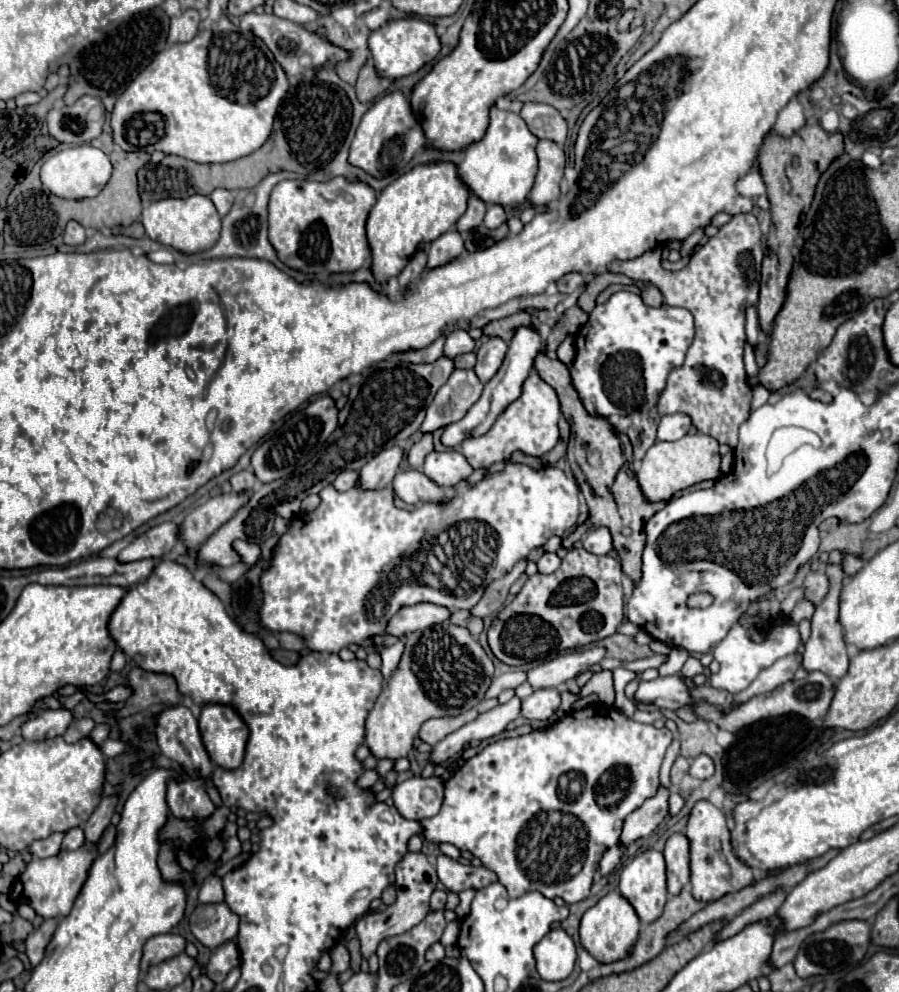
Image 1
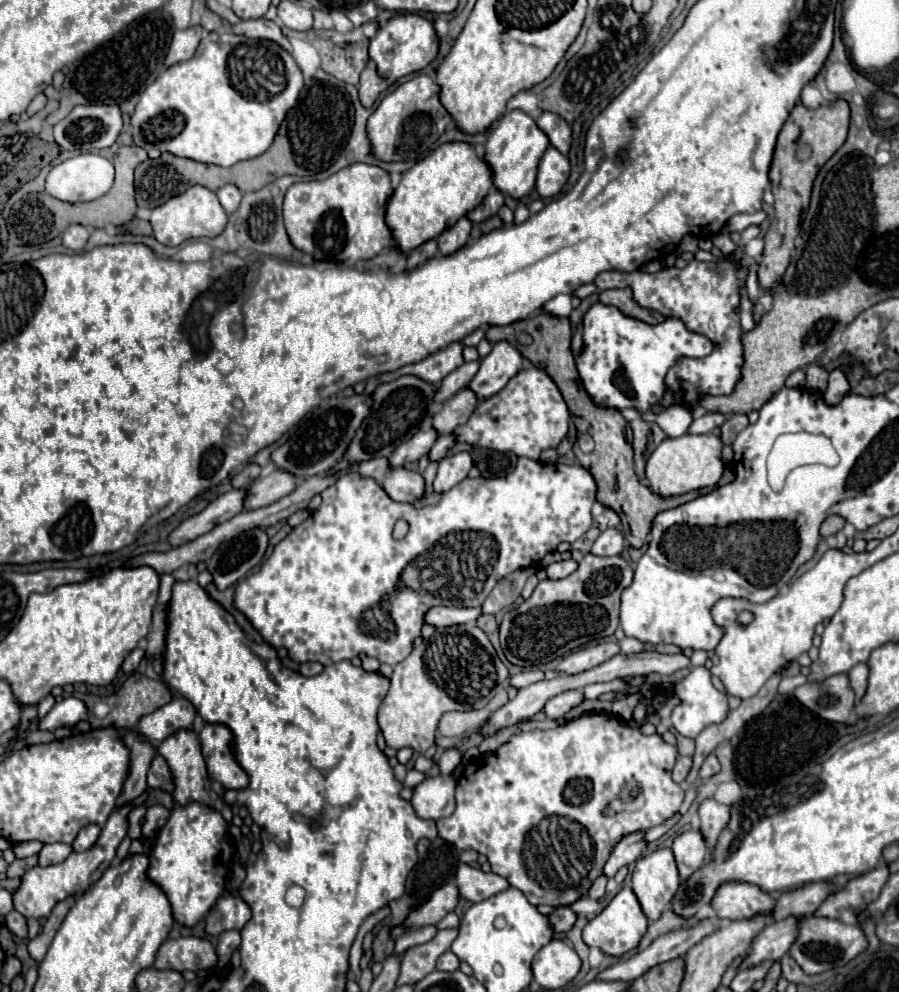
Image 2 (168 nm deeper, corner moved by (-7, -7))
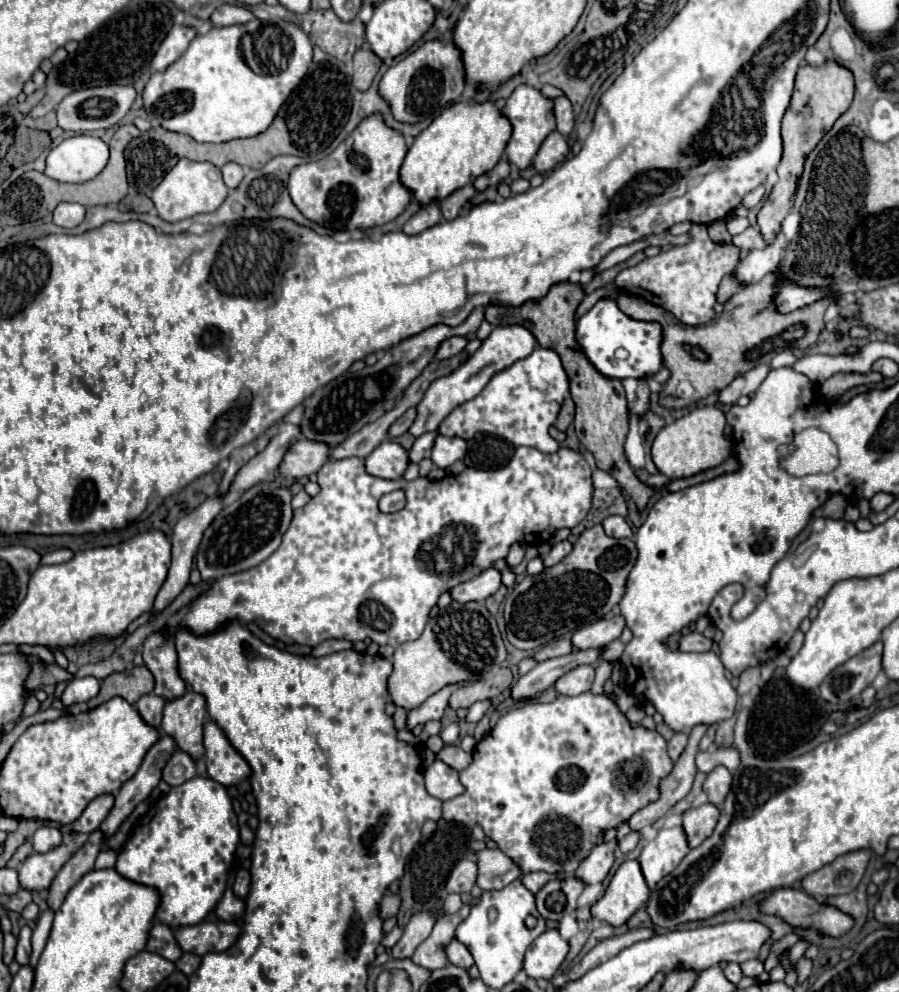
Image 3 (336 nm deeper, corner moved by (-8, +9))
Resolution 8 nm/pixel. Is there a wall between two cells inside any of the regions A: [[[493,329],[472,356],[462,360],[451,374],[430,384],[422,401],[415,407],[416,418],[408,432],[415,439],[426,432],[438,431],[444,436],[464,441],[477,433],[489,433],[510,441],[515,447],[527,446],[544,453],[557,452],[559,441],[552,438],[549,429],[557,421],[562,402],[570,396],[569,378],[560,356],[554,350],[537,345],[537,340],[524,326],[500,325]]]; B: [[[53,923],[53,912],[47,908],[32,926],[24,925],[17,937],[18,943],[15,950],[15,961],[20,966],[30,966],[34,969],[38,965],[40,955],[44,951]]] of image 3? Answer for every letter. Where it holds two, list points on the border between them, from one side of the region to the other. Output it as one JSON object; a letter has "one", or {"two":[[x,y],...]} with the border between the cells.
{"A":{"two":[[536,344],[528,355],[499,371],[476,395],[460,403],[439,424],[437,430]]},"B":{"two":[[33,928],[30,934],[28,964]]}}

